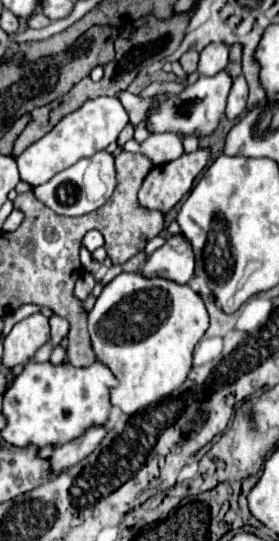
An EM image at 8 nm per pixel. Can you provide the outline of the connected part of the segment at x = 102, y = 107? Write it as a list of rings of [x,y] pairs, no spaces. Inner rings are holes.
[[[96,97],[86,101],[80,109],[68,113],[50,133],[32,143],[16,161],[20,169],[20,179],[30,187],[48,183],[56,173],[74,165],[84,157],[92,157],[98,151],[104,151],[110,143],[116,143],[120,131],[128,125],[128,113],[124,111],[118,97]]]

